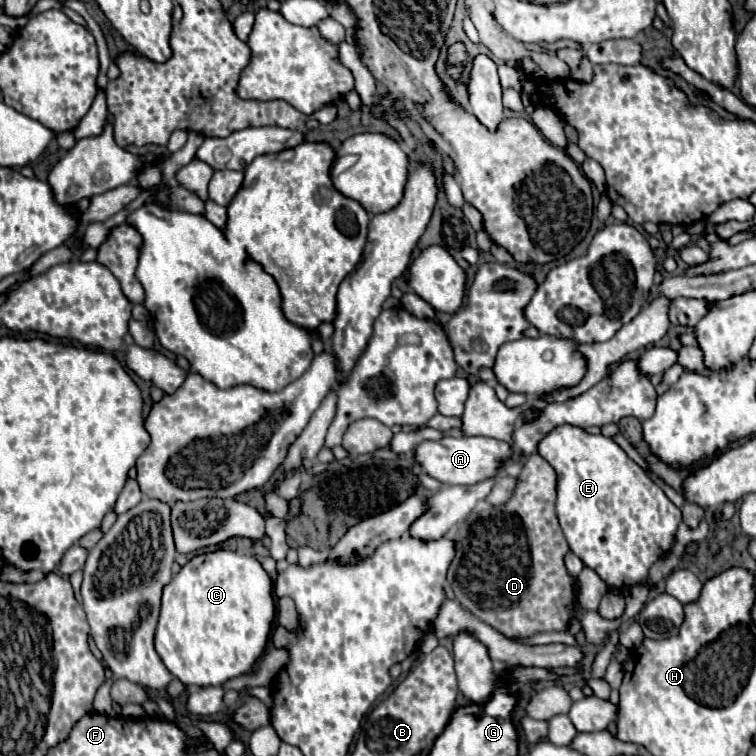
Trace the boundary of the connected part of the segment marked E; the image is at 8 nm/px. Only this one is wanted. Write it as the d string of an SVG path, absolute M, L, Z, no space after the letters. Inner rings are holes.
M562 425L540 441L538 453L558 475L556 513L560 515L560 527L570 551L578 555L586 567L596 571L608 589L626 593L630 587L644 583L652 563L672 549L676 529L682 521L680 509L610 437L588 435L580 427Z

